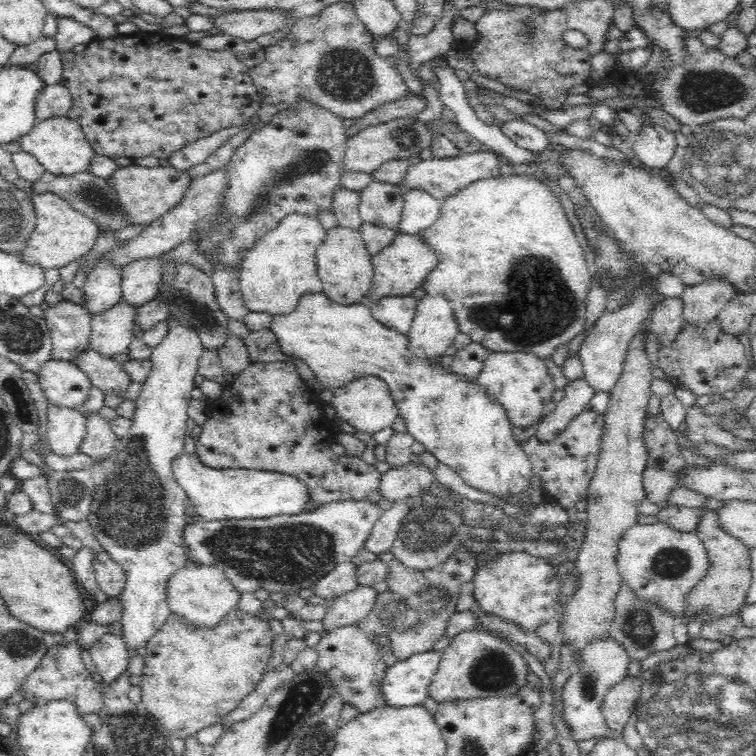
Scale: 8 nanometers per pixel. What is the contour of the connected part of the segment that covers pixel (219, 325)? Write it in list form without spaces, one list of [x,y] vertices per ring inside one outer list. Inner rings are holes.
[[[161,257],[159,261],[163,266],[163,273],[158,293],[161,294],[161,300],[167,304],[169,318],[173,318],[184,327],[196,330],[205,350],[220,351],[222,346],[227,344],[230,334],[228,317],[216,300],[212,277],[202,268],[188,262],[168,262]]]

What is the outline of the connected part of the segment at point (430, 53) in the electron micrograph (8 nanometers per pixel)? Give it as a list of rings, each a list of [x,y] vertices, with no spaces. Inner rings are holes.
[[[446,7],[442,18],[434,24],[434,28],[426,36],[410,35],[408,45],[411,67],[417,74],[419,66],[424,62],[428,63],[436,57],[445,58],[455,43],[452,36],[452,24],[455,16],[456,13]]]

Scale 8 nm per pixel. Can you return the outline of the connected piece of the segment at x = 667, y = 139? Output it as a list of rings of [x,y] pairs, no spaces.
[[[644,124],[633,144],[641,164],[648,168],[665,168],[672,160],[677,146],[675,133],[658,124]]]

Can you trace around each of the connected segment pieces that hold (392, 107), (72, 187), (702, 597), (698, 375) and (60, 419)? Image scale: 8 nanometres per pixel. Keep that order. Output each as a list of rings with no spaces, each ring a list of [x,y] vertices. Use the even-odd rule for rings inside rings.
[[[410,92],[394,102],[381,104],[373,111],[367,112],[362,118],[354,120],[352,126],[347,130],[347,140],[370,126],[389,123],[394,119],[412,119],[422,113],[426,106],[425,97]]]
[[[89,170],[86,172],[78,172],[70,176],[56,176],[51,172],[44,172],[40,180],[34,182],[32,191],[29,194],[35,195],[42,192],[53,192],[67,200],[74,210],[82,212],[89,216],[99,228],[107,228],[107,230],[120,230],[128,226],[128,213],[120,207],[118,201],[118,193],[114,187],[106,181],[105,178],[92,174]]]
[[[703,509],[694,532],[707,548],[710,568],[698,586],[690,590],[690,594],[686,598],[685,614],[681,621],[685,622],[688,618],[703,618],[704,624],[702,626],[704,626],[709,620],[738,614],[745,606],[745,598],[752,582],[751,548],[746,547],[742,541],[738,540],[738,537],[730,535],[720,527],[718,511],[714,509]]]
[[[717,318],[700,326],[690,323],[684,326],[677,340],[669,346],[660,345],[658,339],[646,331],[645,348],[654,367],[664,370],[667,377],[676,378],[676,382],[682,383],[679,384],[681,388],[687,388],[698,397],[710,395],[717,398],[728,390],[735,390],[738,384],[743,383],[752,365],[748,362],[745,347],[738,337],[722,333]]]
[[[50,407],[48,410],[47,444],[58,456],[78,454],[86,436],[87,418],[81,410]]]

